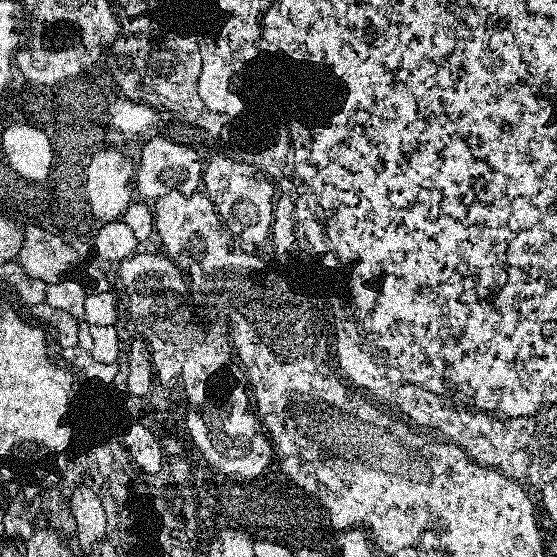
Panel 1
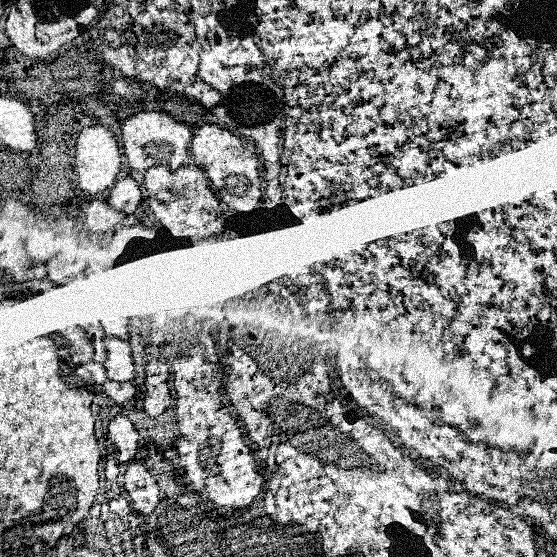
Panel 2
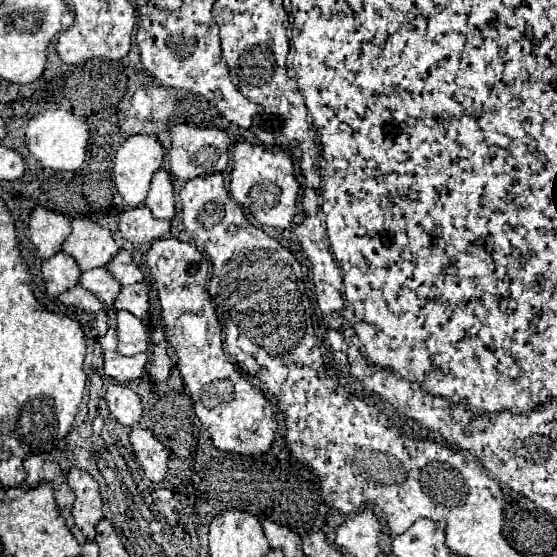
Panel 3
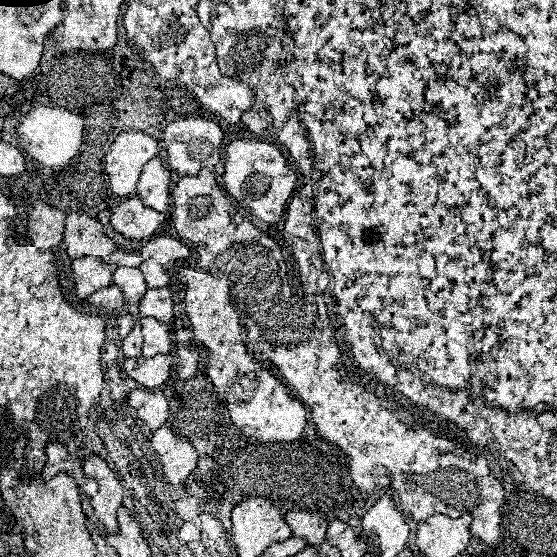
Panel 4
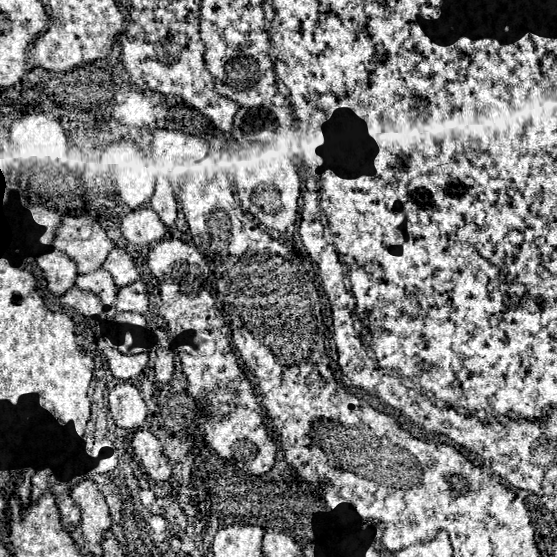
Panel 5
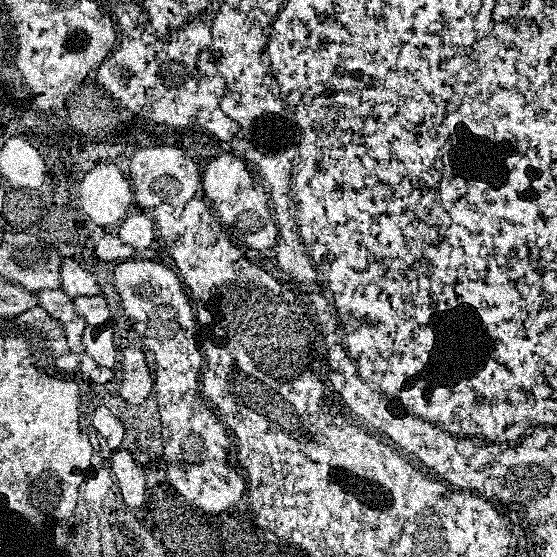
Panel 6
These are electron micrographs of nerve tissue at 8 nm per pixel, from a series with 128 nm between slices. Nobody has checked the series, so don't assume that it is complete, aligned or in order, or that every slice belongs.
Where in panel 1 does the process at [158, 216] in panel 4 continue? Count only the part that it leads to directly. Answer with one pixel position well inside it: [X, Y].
[115, 242]

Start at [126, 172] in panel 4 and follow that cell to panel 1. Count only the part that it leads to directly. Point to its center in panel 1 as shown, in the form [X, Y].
[109, 180]

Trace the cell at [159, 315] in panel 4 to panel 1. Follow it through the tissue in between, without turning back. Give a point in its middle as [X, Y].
[102, 309]

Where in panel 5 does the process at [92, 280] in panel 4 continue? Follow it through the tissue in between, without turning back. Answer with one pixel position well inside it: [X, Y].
[61, 272]

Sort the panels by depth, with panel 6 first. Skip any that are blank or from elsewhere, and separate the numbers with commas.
6, 2, 1, 5, 3, 4

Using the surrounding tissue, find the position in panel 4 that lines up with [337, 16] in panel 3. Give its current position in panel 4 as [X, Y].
[320, 13]

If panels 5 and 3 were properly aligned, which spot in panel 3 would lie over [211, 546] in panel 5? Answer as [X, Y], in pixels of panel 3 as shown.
[202, 547]

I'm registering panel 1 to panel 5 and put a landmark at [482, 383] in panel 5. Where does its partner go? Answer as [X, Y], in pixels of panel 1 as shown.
[483, 375]

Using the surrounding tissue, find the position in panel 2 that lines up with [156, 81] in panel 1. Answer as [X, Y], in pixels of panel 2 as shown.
[153, 52]

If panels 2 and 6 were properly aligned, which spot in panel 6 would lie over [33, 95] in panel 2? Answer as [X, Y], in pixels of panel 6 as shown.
[53, 129]

